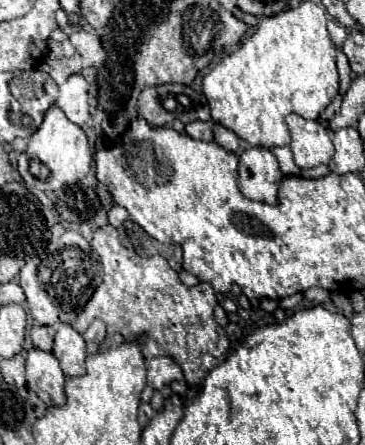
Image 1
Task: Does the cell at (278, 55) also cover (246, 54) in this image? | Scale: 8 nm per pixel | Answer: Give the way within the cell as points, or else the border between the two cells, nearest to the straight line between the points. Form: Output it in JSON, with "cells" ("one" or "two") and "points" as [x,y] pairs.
{"cells":"one","points":[[253,63]]}

